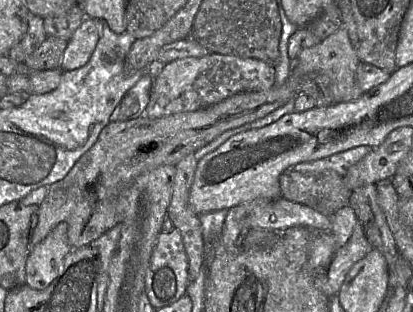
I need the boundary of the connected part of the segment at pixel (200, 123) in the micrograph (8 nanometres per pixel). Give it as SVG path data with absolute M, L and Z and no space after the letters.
M340 27L324 40L302 50L283 84L265 91L238 93L196 111L161 118L141 116L110 122L69 173L49 187L45 199L39 205L38 221L30 238L31 248L43 241L60 222L68 224L68 241L73 249L88 245L120 224L119 196L140 175L159 166L175 166L182 158L210 143L223 132L265 117L294 100L299 93L315 97L316 106L320 105L320 90L311 81L318 75L328 77L330 97L334 103L358 99L363 95L356 78L360 63L346 29Z

